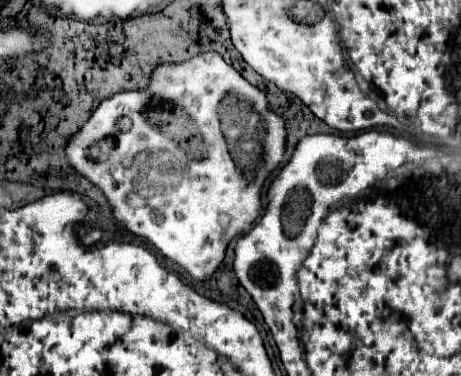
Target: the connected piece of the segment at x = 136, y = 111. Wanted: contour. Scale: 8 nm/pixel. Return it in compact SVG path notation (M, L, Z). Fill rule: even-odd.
M205 52L181 64L161 64L155 68L151 86L145 92L119 92L103 100L89 122L75 136L71 136L65 154L75 172L89 178L109 198L117 224L147 238L157 250L163 252L163 256L183 266L195 280L207 280L223 262L229 240L249 228L251 220L260 215L264 180L281 162L285 152L287 132L283 128L283 118L267 108L267 98L261 90L251 86L221 58L221 54ZM169 106L175 106L171 110L183 110L187 118L191 118L189 130L183 128L183 120L177 120L171 114L151 114L151 110ZM251 118L255 118L255 138L251 138Z

